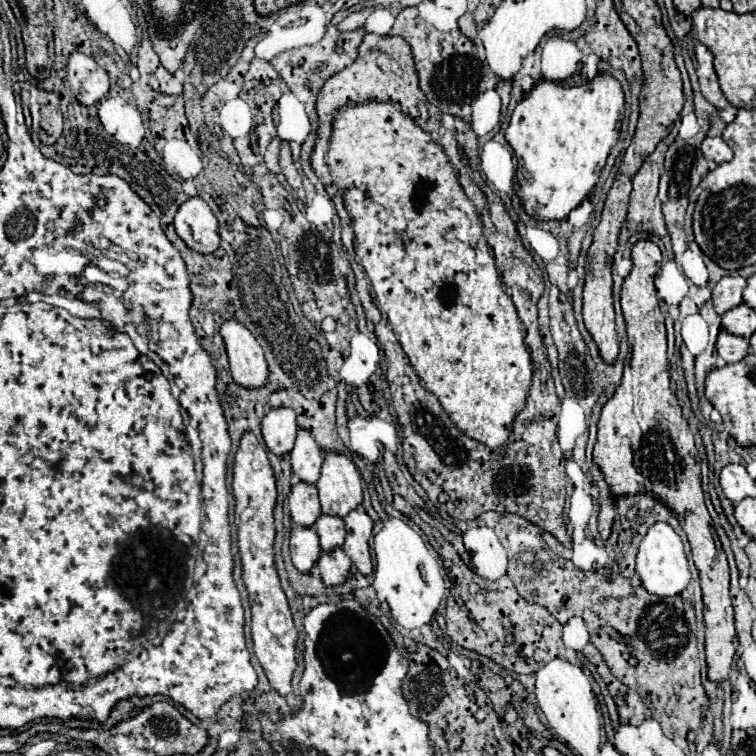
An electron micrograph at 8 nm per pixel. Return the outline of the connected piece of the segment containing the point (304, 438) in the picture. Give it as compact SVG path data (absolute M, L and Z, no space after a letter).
M300 428L298 436L296 436L296 444L290 452L292 472L296 474L296 478L300 478L308 484L316 484L316 480L320 476L322 460L324 460L324 450L316 444L316 440L314 440L314 436L310 436L310 432Z

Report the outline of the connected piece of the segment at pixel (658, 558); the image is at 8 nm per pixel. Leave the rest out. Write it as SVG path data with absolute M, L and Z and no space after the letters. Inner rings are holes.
M658 522L648 528L648 534L640 542L638 558L636 558L636 574L640 576L642 586L656 596L674 596L680 594L688 582L690 582L690 570L688 570L688 560L684 554L684 546L676 530L666 524Z

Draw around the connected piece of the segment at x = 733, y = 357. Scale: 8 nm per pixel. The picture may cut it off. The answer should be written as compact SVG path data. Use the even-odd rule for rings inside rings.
M720 330L718 340L716 340L716 350L718 350L718 356L726 364L734 364L748 354L748 340L742 336L730 334L726 330Z

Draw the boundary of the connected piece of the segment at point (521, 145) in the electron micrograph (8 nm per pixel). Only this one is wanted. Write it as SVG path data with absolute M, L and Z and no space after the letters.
M596 74L594 80L586 80L580 86L564 86L552 80L540 80L524 94L514 108L506 140L518 158L518 194L526 212L540 220L560 220L570 214L594 188L604 170L606 158L620 136L620 124L624 118L624 92L620 82L612 74Z

